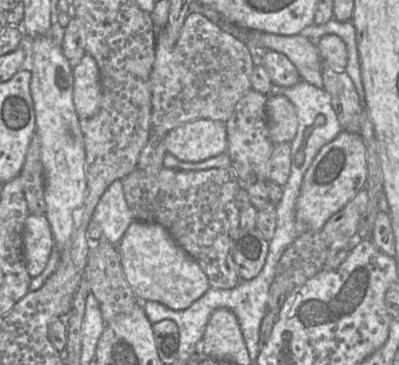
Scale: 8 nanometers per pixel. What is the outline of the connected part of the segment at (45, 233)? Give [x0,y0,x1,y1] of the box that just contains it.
[23,214,54,277]

